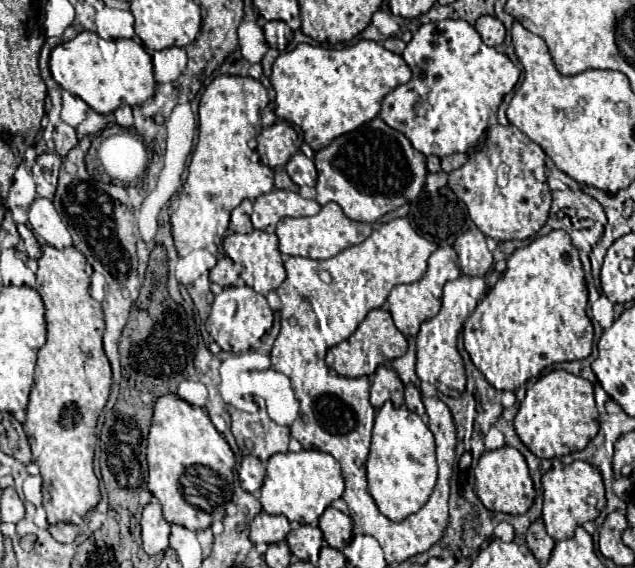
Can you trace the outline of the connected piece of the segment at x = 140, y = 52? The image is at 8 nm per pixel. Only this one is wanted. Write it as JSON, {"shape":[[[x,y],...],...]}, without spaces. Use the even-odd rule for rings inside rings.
{"shape":[[[81,32],[73,40],[51,50],[49,68],[55,82],[79,96],[99,114],[111,114],[119,106],[139,106],[155,94],[155,76],[149,52],[135,40],[103,40],[95,32]]]}

